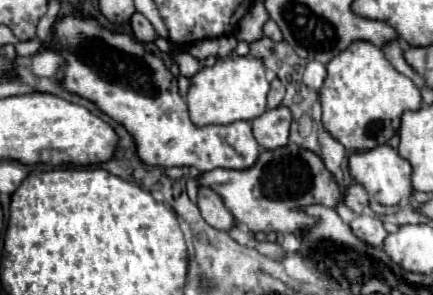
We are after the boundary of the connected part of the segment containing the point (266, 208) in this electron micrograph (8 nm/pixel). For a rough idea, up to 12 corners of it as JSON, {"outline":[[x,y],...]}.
{"outline":[[296,144],[200,184],[250,232],[300,234],[346,186]]}

